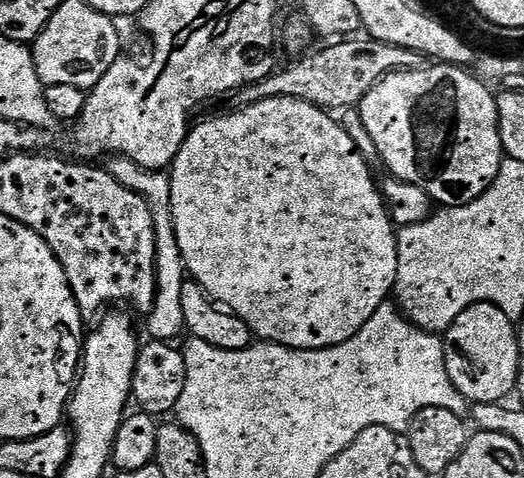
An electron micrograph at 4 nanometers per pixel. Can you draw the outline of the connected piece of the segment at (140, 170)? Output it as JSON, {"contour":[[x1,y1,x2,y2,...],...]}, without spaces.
{"contour":[[123,157,109,162,109,171,116,183,124,183,128,191,136,191,148,203,152,211,152,221,156,227,156,299,152,311,145,318,149,340,177,342,186,333,184,311,180,307,180,294,184,291,188,280,186,264,180,251,180,243,176,239,174,220,172,219,172,183,169,172,160,169,140,167,140,163,132,163,132,159]]}

